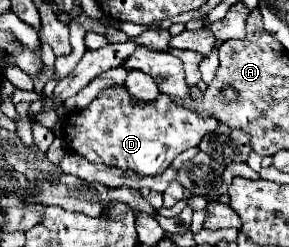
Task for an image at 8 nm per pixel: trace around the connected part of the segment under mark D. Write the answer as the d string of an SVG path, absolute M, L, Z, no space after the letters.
M110 87L110 89L104 89L86 109L78 109L78 111L66 115L64 137L68 137L68 139L64 139L64 141L70 147L70 151L82 155L90 163L104 163L104 165L112 165L118 169L130 169L140 175L160 175L166 167L172 165L176 155L180 155L182 151L190 149L190 147L198 147L202 137L208 133L214 133L218 129L218 125L220 125L218 119L200 117L196 111L192 111L184 105L178 105L168 95L160 95L156 99L156 103L144 105L144 103L132 99L132 95L128 93L126 87Z

